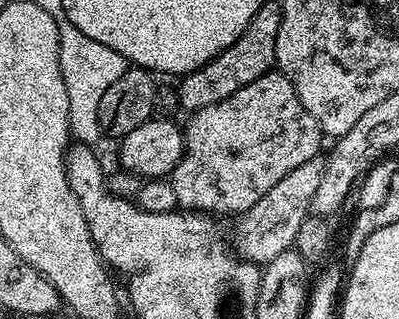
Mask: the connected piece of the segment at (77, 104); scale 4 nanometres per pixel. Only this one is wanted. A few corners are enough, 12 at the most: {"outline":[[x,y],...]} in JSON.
{"outline":[[59,27],[69,135],[96,145],[99,98],[125,73],[123,54]]}

